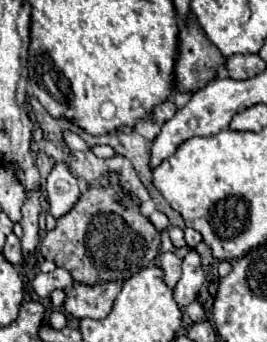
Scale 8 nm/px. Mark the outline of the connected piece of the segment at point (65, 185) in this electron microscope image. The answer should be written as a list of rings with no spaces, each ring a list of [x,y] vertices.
[[[66,162],[54,164],[54,168],[48,174],[46,192],[48,192],[50,214],[54,218],[64,216],[64,212],[70,212],[72,204],[76,204],[76,200],[80,198],[80,188],[76,176],[68,170]]]

